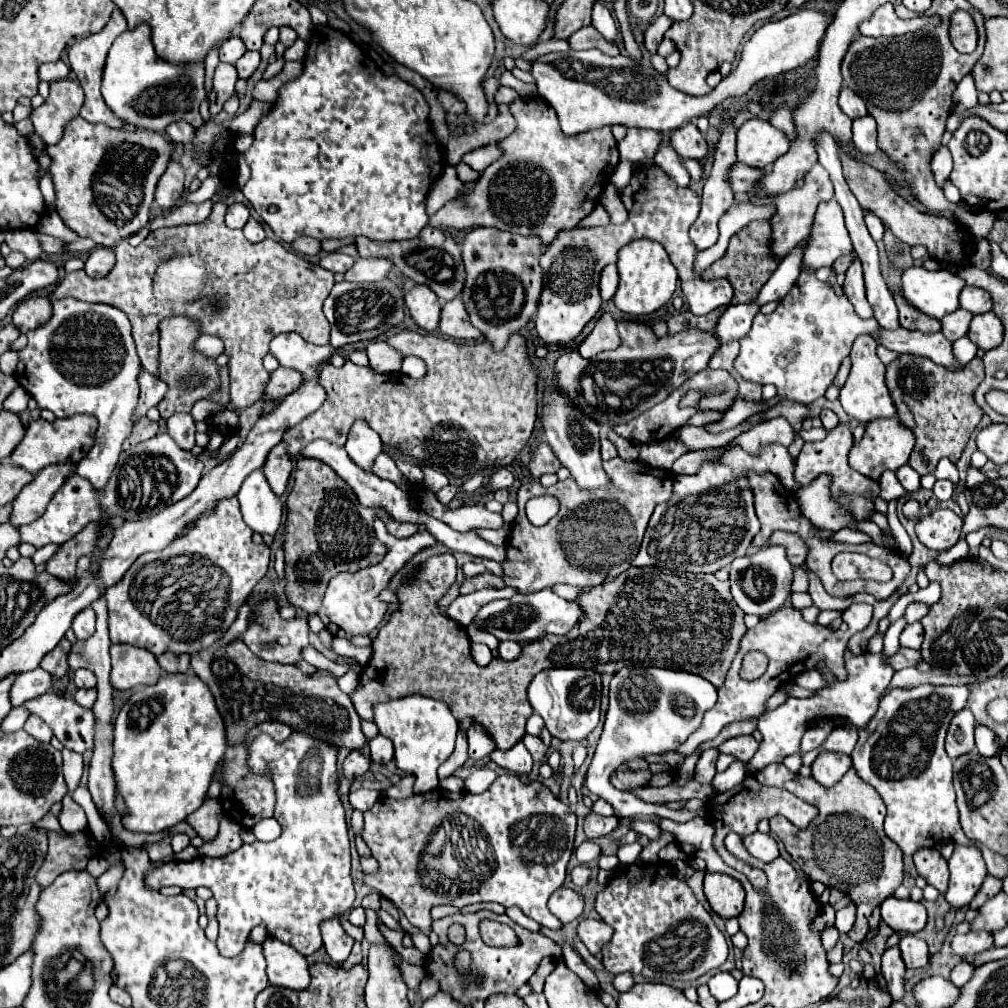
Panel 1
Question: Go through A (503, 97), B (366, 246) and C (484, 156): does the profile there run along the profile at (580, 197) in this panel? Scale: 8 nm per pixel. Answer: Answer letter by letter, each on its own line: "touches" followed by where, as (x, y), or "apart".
A: touches (514, 100)
B: touches (435, 227)
C: touches (495, 159)

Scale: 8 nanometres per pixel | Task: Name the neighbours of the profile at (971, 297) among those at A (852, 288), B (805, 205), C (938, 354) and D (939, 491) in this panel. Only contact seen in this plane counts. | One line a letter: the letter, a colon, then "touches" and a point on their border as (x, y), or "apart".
A: apart
B: apart
C: apart
D: apart

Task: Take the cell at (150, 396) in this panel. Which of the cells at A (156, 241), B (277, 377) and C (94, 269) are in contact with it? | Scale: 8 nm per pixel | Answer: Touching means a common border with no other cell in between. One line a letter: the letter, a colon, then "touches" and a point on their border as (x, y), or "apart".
A: touches (149, 372)
B: apart
C: apart

